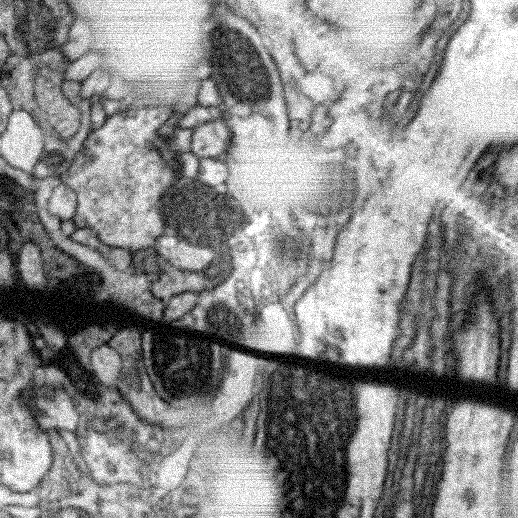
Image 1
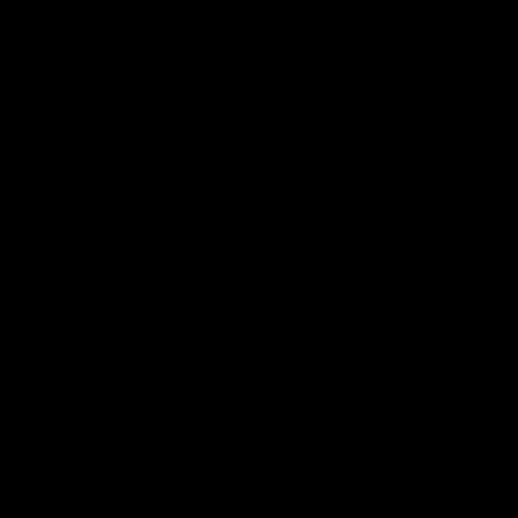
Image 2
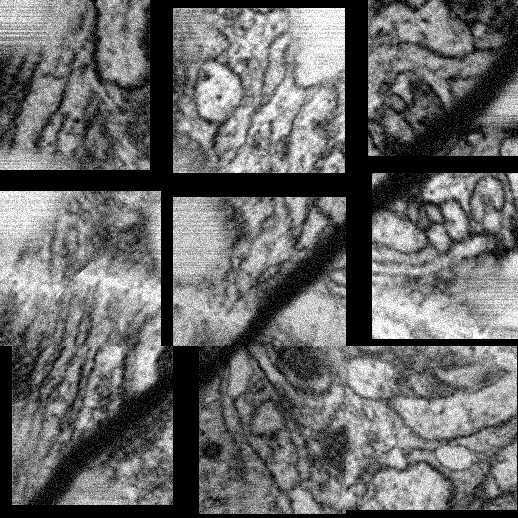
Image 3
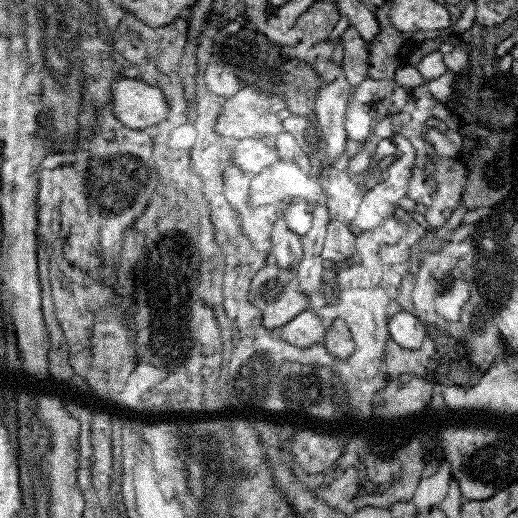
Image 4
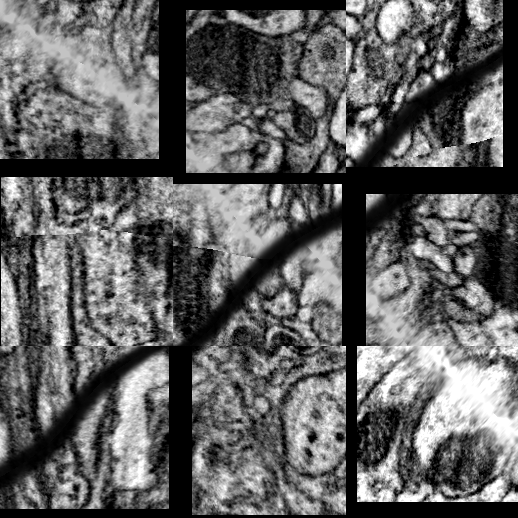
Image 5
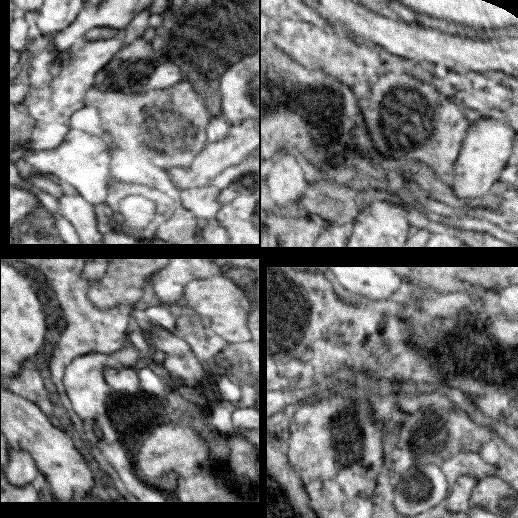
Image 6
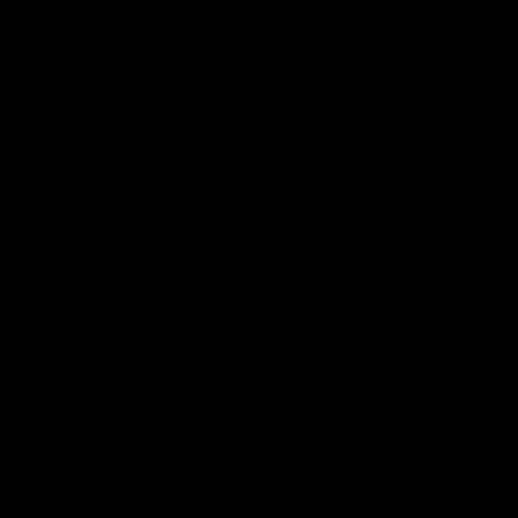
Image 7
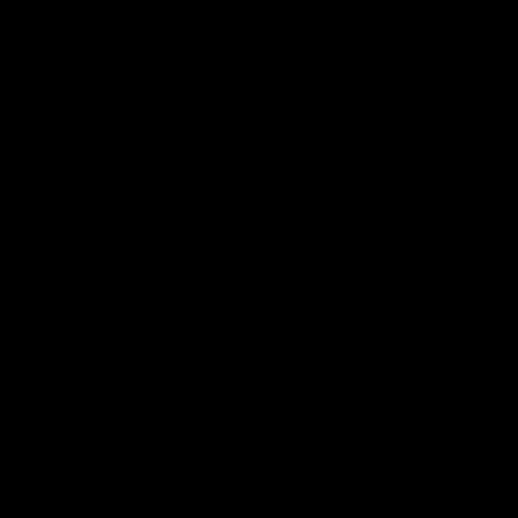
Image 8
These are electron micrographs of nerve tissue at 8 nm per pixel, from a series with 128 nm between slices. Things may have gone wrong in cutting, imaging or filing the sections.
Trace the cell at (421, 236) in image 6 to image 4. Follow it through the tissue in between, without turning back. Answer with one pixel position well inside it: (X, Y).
(244, 117)

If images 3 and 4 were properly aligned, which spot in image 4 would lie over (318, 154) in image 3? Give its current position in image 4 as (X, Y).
(264, 160)

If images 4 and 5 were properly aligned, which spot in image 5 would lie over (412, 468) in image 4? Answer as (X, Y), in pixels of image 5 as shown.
(404, 463)

